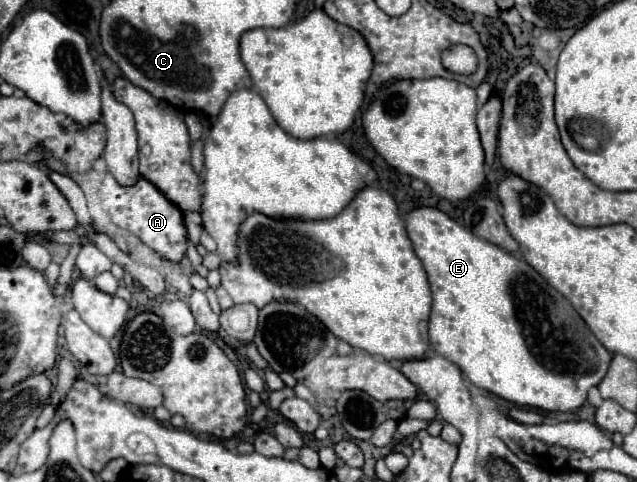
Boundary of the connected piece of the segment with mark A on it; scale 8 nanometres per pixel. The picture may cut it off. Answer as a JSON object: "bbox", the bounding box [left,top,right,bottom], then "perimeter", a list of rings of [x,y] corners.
{"bbox":[99,174,187,262],"perimeter":[[[105,174],[99,186],[99,198],[103,210],[113,218],[119,228],[135,234],[143,244],[153,248],[161,258],[169,262],[181,262],[187,252],[187,228],[183,224],[183,212],[177,204],[165,198],[165,194],[143,176],[131,186],[121,186],[111,174]]]}

